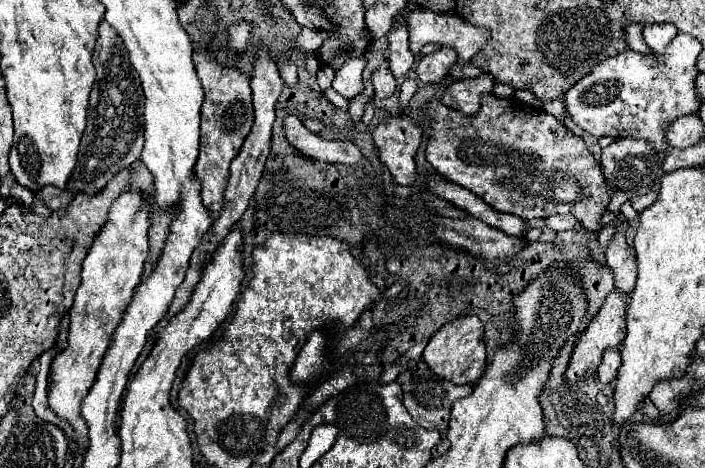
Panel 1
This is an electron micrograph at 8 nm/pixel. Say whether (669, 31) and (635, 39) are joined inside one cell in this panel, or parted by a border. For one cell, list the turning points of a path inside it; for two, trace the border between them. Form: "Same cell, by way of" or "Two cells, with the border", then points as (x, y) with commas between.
Two cells, with the border (643, 27), (643, 37), (645, 38), (645, 43), (649, 45), (653, 53)

